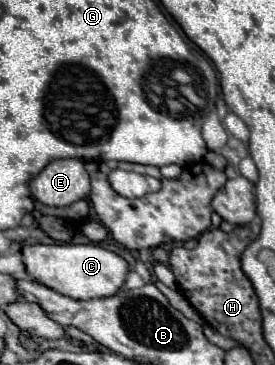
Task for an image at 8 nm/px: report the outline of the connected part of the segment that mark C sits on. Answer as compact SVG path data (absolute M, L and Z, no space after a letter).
M34 244L22 249L26 271L38 283L52 287L54 291L64 291L72 299L96 299L110 297L118 293L128 275L128 263L120 255L104 249L99 244Z

